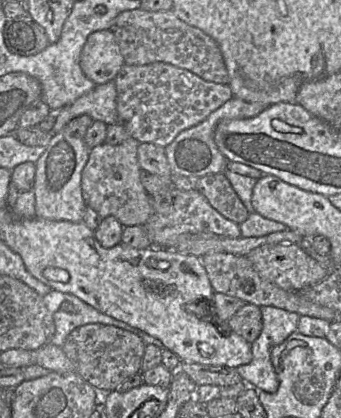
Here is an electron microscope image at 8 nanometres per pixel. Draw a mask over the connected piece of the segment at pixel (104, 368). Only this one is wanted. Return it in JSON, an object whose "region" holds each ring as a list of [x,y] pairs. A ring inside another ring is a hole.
{"region":[[[89,323],[75,328],[61,347],[77,372],[101,394],[116,390],[127,378],[141,373],[141,362],[146,344],[136,334],[100,323]]]}

